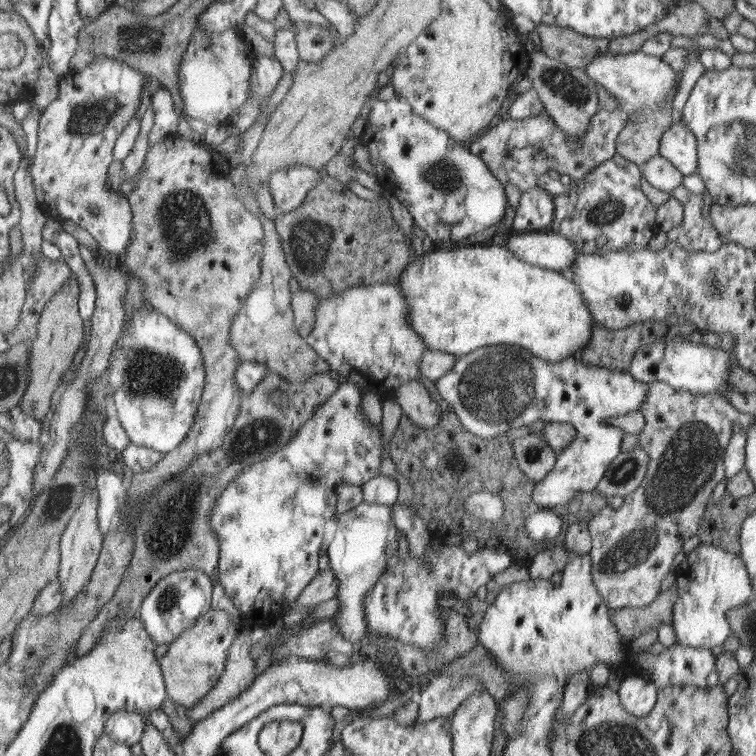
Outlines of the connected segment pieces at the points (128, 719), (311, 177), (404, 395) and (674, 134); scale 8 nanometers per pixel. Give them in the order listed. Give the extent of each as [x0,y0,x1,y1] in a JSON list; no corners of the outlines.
[[105,711,145,746],[268,165,319,213],[393,380,443,427],[659,109,698,175]]

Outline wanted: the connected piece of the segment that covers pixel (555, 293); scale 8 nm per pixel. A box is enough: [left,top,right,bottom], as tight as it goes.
[397,240,596,363]

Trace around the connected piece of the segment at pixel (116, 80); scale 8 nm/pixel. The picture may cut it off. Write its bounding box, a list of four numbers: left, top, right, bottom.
[30,57,146,262]

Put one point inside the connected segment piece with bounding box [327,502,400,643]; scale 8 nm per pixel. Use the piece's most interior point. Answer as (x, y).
(366, 539)

